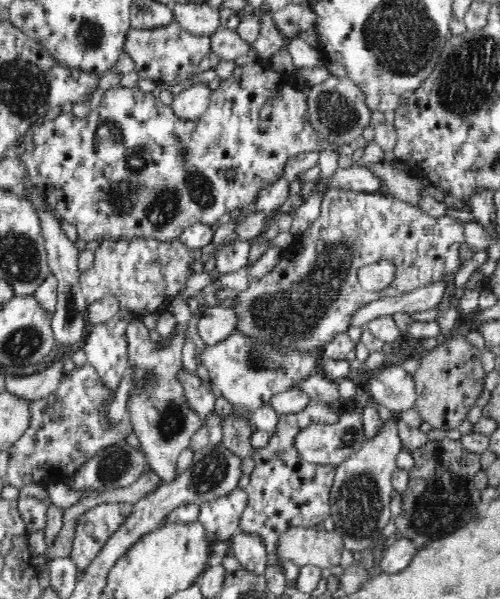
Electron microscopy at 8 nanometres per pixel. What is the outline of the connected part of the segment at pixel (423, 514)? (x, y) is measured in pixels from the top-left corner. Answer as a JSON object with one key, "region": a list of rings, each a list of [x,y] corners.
{"region":[[[449,437],[427,441],[413,451],[415,464],[408,472],[409,484],[402,494],[402,510],[392,519],[398,536],[410,540],[420,549],[466,526],[466,522],[476,516],[478,506],[484,508],[481,491],[474,485],[474,477],[482,471],[480,455],[466,450],[460,440]]]}

